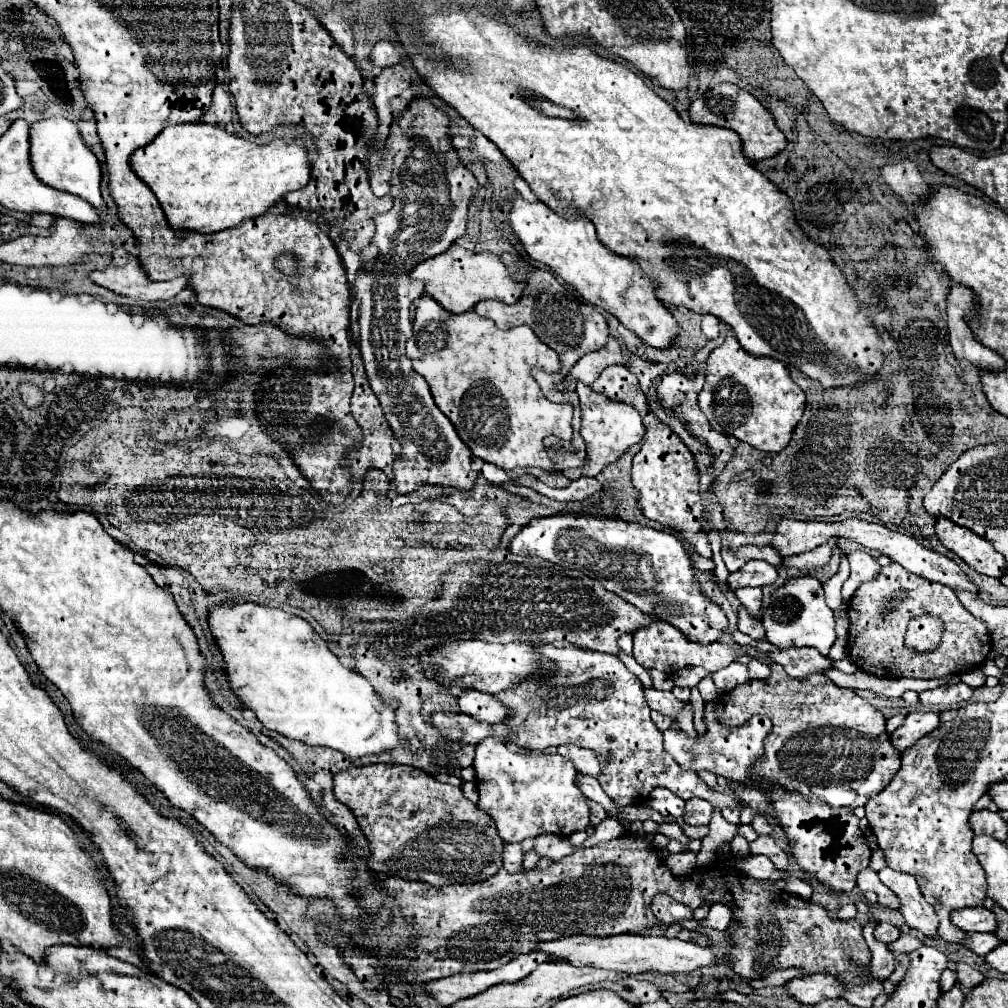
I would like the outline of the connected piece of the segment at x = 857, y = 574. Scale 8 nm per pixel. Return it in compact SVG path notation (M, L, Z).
M866 549L848 553L848 561L850 561L850 577L846 579L846 583L842 587L844 599L850 599L862 583L876 579L876 575L880 573L880 565L878 565L876 557L872 557Z

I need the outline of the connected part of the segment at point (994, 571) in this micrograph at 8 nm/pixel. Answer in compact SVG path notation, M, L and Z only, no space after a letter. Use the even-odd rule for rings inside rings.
M938 519L936 535L946 549L954 551L974 571L996 579L1000 579L1006 573L1004 557L994 549L994 545L988 539L972 533L970 529L960 527L950 519Z

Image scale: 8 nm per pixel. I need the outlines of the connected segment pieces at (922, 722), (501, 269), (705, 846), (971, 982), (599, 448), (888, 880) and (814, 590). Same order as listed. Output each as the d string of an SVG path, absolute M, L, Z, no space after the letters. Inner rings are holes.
M916 711L908 713L904 723L892 733L892 743L904 751L908 745L914 745L922 735L932 733L940 725L940 713L938 711Z
M456 243L448 251L436 255L436 257L430 257L428 261L422 261L412 271L412 277L422 279L426 283L424 291L430 297L436 297L436 301L440 301L440 305L444 305L444 309L448 309L452 313L472 311L474 305L484 299L498 299L506 305L512 305L522 297L522 293L526 289L526 283L516 281L510 275L510 271L506 269L506 265L498 259L496 253L492 253L492 251L472 253L472 251L458 247Z
M716 809L716 815L712 815L712 821L710 821L710 833L702 839L702 849L698 853L696 867L700 867L700 869L706 867L708 859L712 861L716 857L716 847L724 841L732 841L736 835L738 835L738 827L724 821L720 811Z
M958 963L956 973L958 973L958 981L960 981L966 989L974 989L974 987L978 987L978 985L984 981L984 975L982 975L980 971L968 967L966 963Z
M580 385L580 389L576 389L576 391L580 397L580 409L582 409L580 435L586 441L588 461L584 467L566 469L564 475L568 479L578 479L582 475L596 477L604 469L604 465L616 461L630 445L638 443L644 435L644 425L640 421L640 415L630 405L618 403L618 401L612 401L612 399L600 395L600 393L594 393L588 385Z
M884 867L882 871L878 871L878 875L880 875L880 881L898 895L900 899L898 911L904 915L906 923L924 935L936 937L938 935L936 917L932 917L932 907L924 901L916 879L906 873L898 873L890 867Z
M814 577L792 579L784 587L776 589L770 605L764 609L762 625L766 629L766 639L780 649L814 647L826 655L838 637L834 631L836 627L834 613L824 601L822 583Z

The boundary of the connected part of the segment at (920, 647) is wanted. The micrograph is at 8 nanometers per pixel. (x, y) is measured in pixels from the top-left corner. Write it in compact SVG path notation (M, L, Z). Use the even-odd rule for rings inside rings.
M916 617L906 631L906 645L914 651L930 651L940 643L942 625L936 617Z

